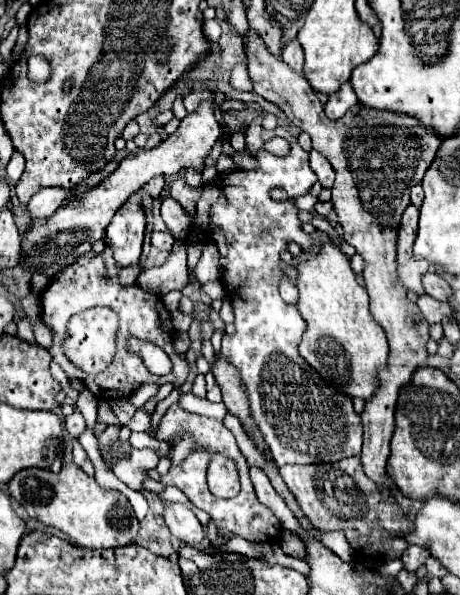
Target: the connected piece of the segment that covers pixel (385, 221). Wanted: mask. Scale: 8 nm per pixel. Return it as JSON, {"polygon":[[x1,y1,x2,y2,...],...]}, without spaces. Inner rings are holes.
{"polygon":[[249,31,249,45,247,45,247,61,249,61,249,77,253,81,253,91,257,95,261,95,263,99,271,101,273,105,277,105,287,119,297,125,301,131,311,135,313,141,313,149,319,151,335,169,337,179,333,185,333,209,339,217,339,223,343,227,343,239,353,245,357,249,357,253,363,257,365,261,365,271,363,271,363,279,365,279,365,287,367,293,371,297,371,315,375,317,375,321,387,331,387,339,389,339,389,359,387,365,377,371,377,379,379,379,379,387,377,387,377,395,373,395,373,399,369,399,369,403,365,403,365,409,361,413,363,419,363,451,361,451,361,465,363,471,369,479,373,479,379,489,383,491,383,495,387,495,389,501,393,501,393,493,391,493,391,481,389,475,385,471,387,467,387,459,389,459,389,441,393,435,393,411,395,411,395,403,399,397,399,389,403,385,409,383,411,375,425,365,427,359,427,351,425,351,425,343,429,341,429,323,425,321,425,317,421,315,419,307,415,303,411,303,405,297,405,285,397,279,397,227,401,223,401,215,405,211,405,207,411,203,411,193,409,189,413,185,419,185,425,171,429,169,431,161,435,159,435,153,441,145,441,137,435,133,431,133,429,129,423,127,423,123,415,117,409,117,405,113,393,113,393,111,381,111,381,109,369,109,363,105,355,105,351,107,341,119,327,119,323,113,323,105,317,99,317,93,311,89,311,85,307,83,307,79,301,73,295,73,291,67,287,67,285,61,269,55,269,49,265,47,265,43,261,41,261,37,257,37,253,31]]}

